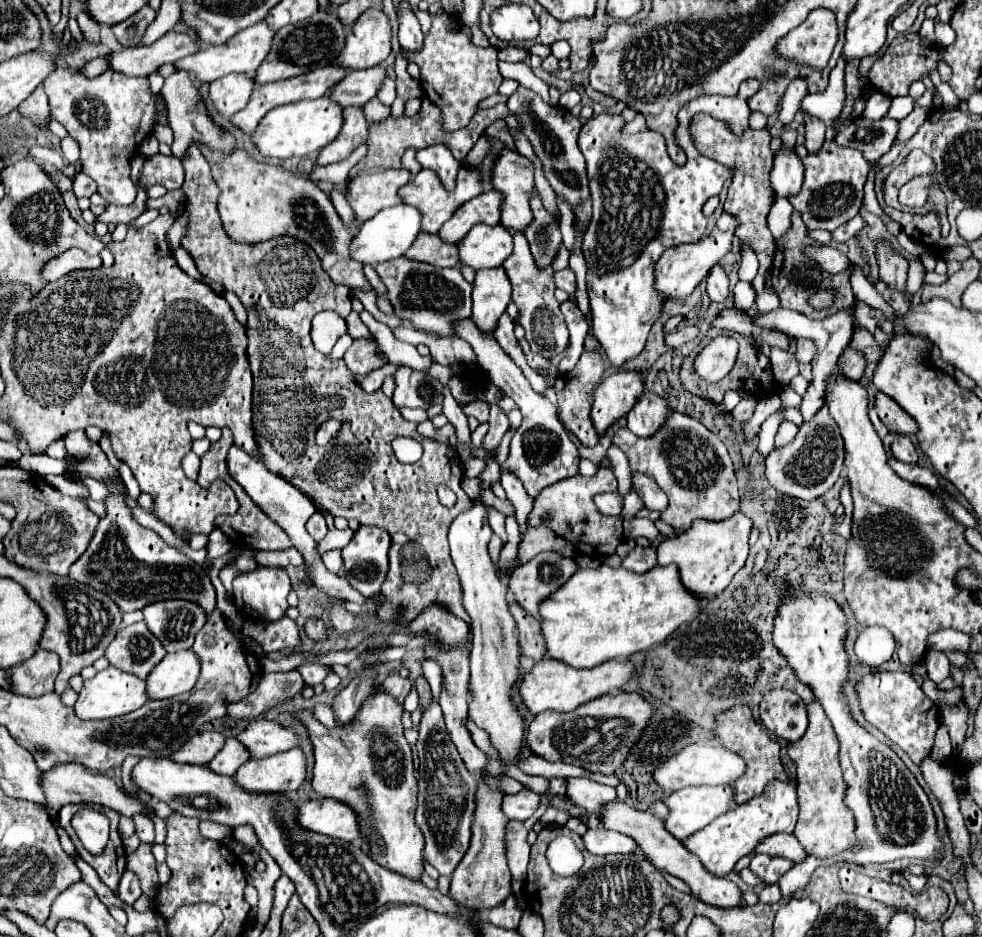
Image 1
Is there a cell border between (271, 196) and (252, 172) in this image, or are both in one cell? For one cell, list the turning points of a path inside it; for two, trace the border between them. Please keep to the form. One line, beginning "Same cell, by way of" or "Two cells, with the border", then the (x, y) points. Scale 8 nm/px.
Same cell, by way of (251, 189)

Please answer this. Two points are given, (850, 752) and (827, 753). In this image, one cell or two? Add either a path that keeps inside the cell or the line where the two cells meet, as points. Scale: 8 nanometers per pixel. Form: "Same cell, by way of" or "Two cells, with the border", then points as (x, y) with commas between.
Two cells, with the border (856, 832), (854, 815), (843, 803), (846, 785), (839, 761), (839, 740), (836, 738), (835, 730), (823, 706), (818, 702)

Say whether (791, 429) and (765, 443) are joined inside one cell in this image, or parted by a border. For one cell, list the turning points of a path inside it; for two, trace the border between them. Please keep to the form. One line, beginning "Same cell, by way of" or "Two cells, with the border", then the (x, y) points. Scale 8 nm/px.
Two cells, with the border (775, 449), (775, 436), (780, 424), (782, 423), (782, 420)

